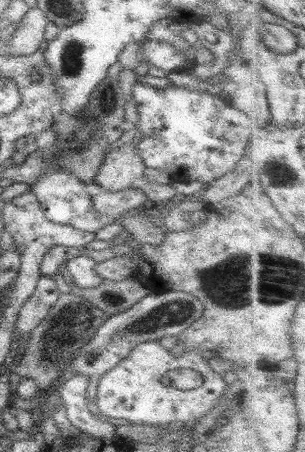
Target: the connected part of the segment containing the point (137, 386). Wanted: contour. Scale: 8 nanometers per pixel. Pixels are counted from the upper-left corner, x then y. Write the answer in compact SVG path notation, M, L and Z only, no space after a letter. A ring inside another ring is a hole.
M158 340L142 342L133 348L115 368L108 370L101 376L98 382L96 404L99 413L111 418L129 420L132 424L148 425L174 425L177 428L185 424L194 424L195 420L207 414L211 408L217 406L217 402L225 400L227 388L239 382L225 382L233 376L233 380L239 377L233 374L225 374L227 370L221 370L219 365L211 366L212 362L194 351L183 350L180 356L171 355L170 350L159 345ZM190 368L203 375L203 384L199 388L181 390L172 386L165 386L160 380L170 370Z

